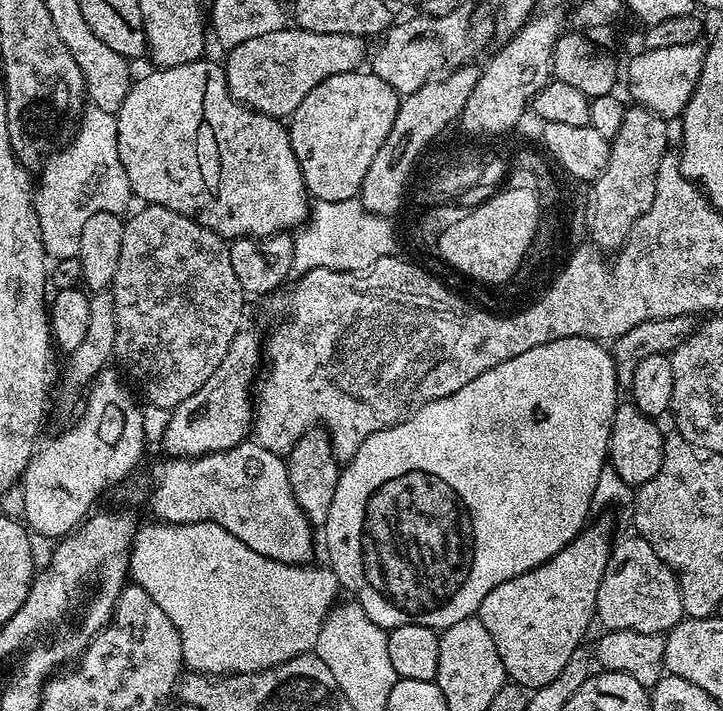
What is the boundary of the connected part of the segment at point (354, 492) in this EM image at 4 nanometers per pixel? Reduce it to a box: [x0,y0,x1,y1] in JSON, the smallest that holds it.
[322,336,618,630]

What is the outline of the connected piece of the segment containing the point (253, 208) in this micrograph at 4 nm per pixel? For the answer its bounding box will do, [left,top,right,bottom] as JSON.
[115,58,310,238]

